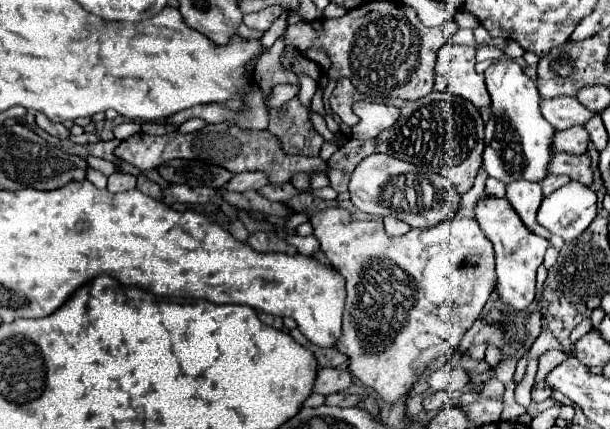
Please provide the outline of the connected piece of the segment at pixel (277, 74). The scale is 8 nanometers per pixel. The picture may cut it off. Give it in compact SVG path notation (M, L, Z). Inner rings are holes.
M280 36L275 41L275 45L255 65L255 79L259 81L263 93L269 93L269 89L279 83L297 83L295 73L289 69L283 69L283 63L281 63L283 49L285 49L284 37Z

